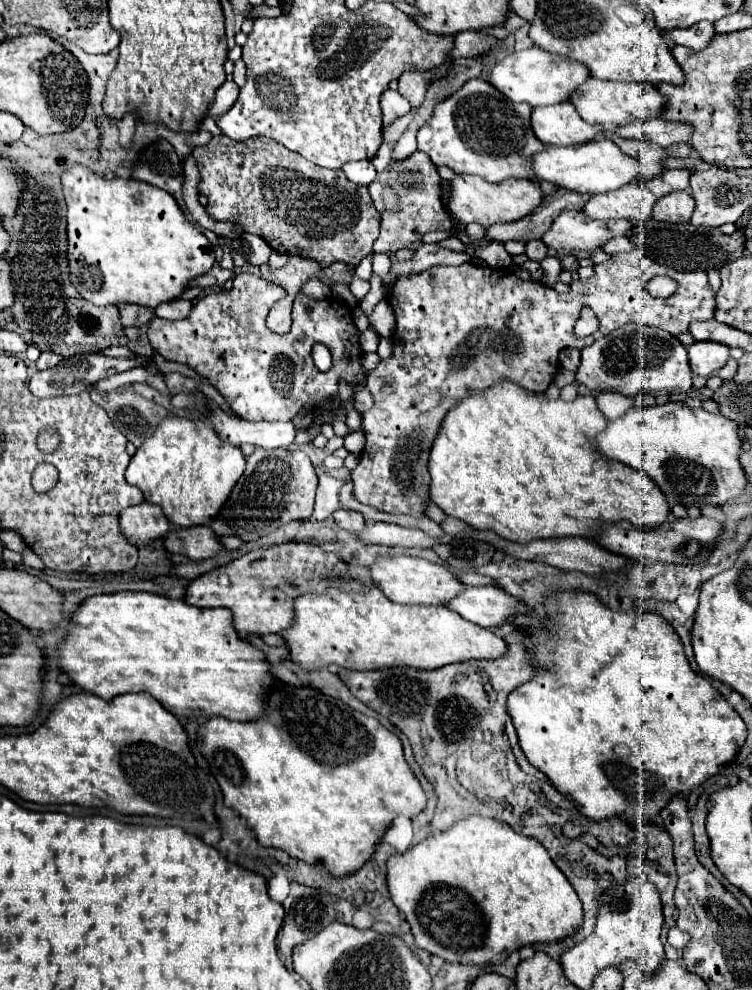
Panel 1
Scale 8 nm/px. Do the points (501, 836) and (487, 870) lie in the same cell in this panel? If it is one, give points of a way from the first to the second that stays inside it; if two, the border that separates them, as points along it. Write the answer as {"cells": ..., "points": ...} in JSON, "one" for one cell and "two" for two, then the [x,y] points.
{"cells":"one","points":[[489,849]]}

